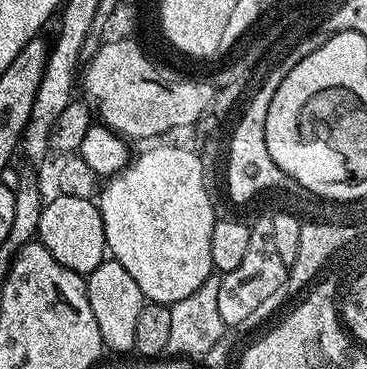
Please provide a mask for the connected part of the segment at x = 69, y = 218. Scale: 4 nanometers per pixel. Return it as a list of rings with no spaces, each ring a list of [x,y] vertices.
[[[61,194],[54,196],[41,210],[39,243],[44,244],[46,250],[50,250],[50,254],[62,262],[62,266],[81,274],[94,271],[106,258],[104,223],[99,207],[88,198],[66,197]]]

